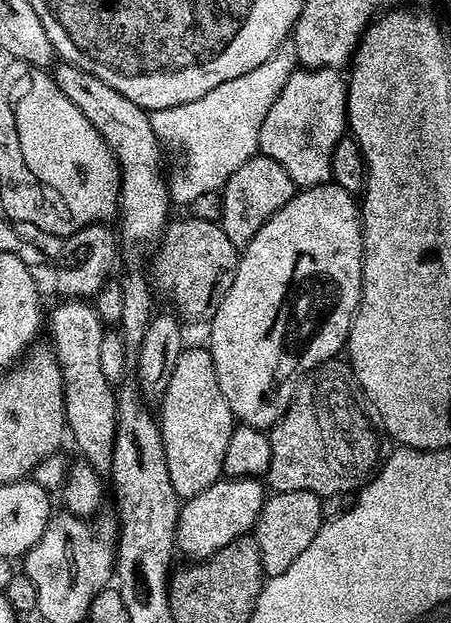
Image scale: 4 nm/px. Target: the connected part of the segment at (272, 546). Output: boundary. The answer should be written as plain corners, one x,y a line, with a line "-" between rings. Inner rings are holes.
277,491
265,498
254,528
265,576
271,577
290,569
290,565
294,565
294,557
314,541
314,533
318,533
322,522
320,503
321,496
309,491

